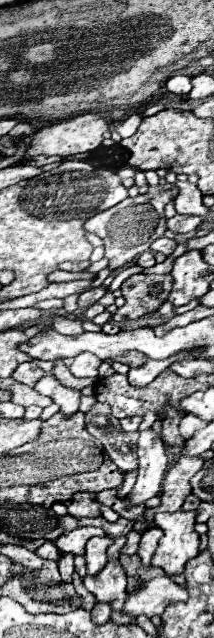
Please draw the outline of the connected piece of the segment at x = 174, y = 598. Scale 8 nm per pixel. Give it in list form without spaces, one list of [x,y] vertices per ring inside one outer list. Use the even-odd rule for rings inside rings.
[[[160,576],[146,582],[144,588],[132,592],[122,612],[130,616],[146,614],[148,618],[152,618],[160,616],[170,602],[184,602],[184,600],[188,600],[188,592],[176,582],[172,582],[168,576]]]

